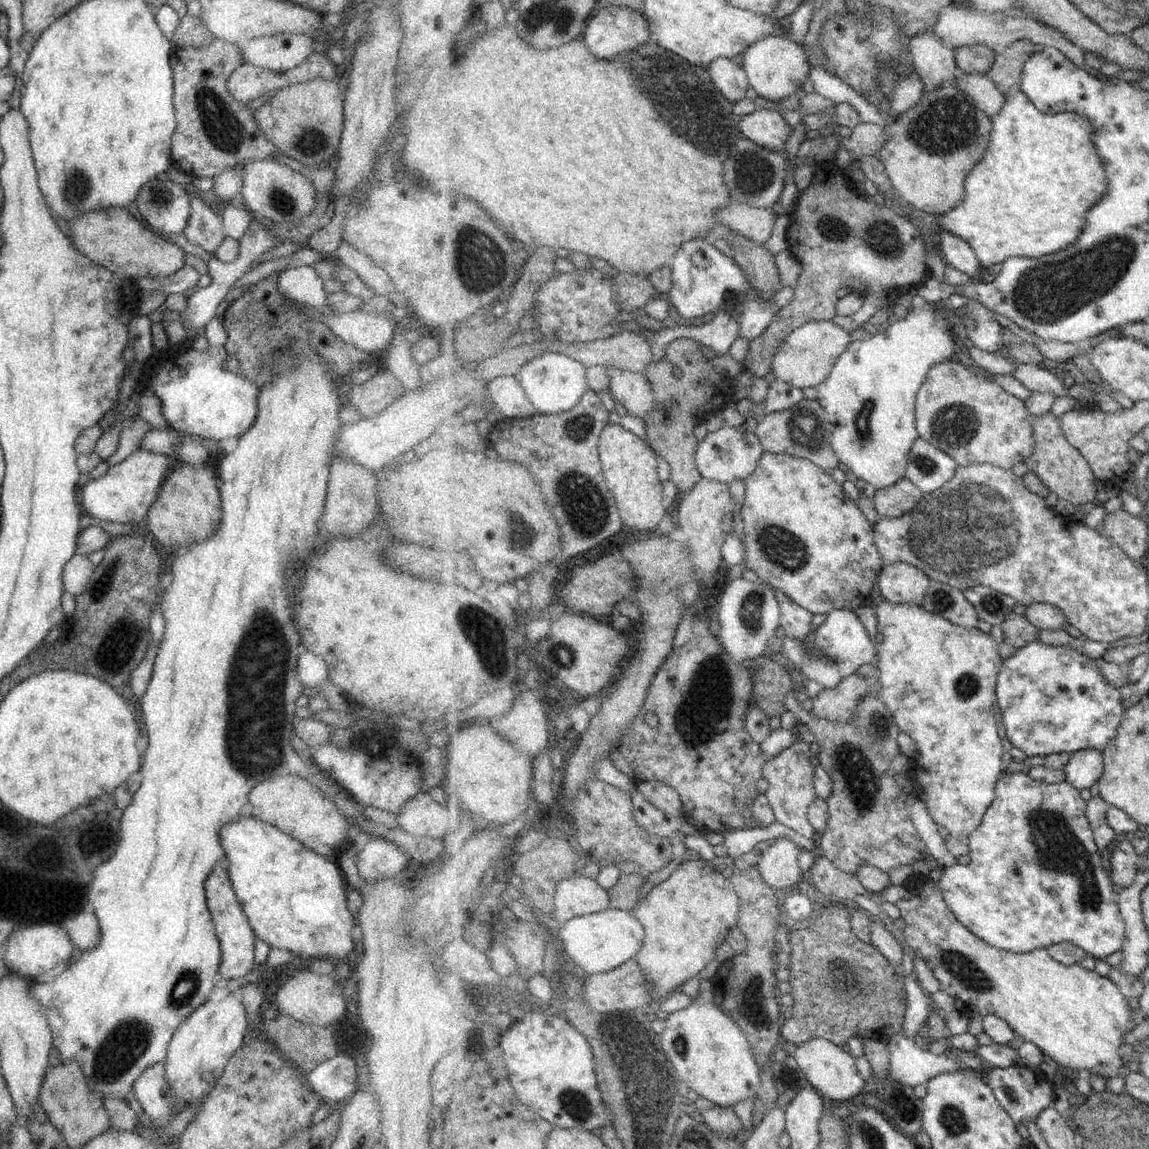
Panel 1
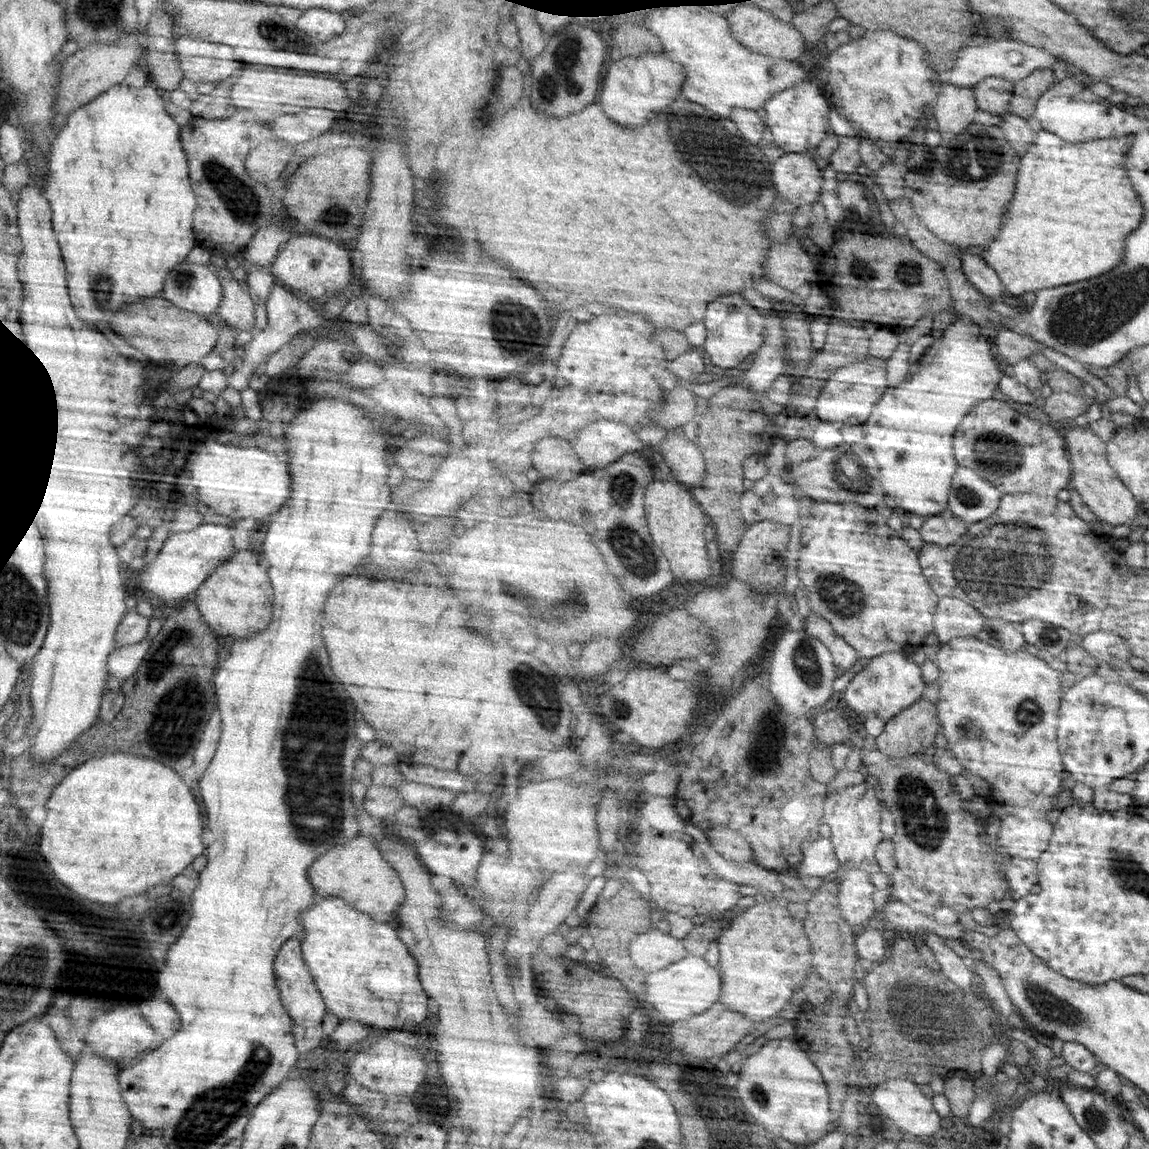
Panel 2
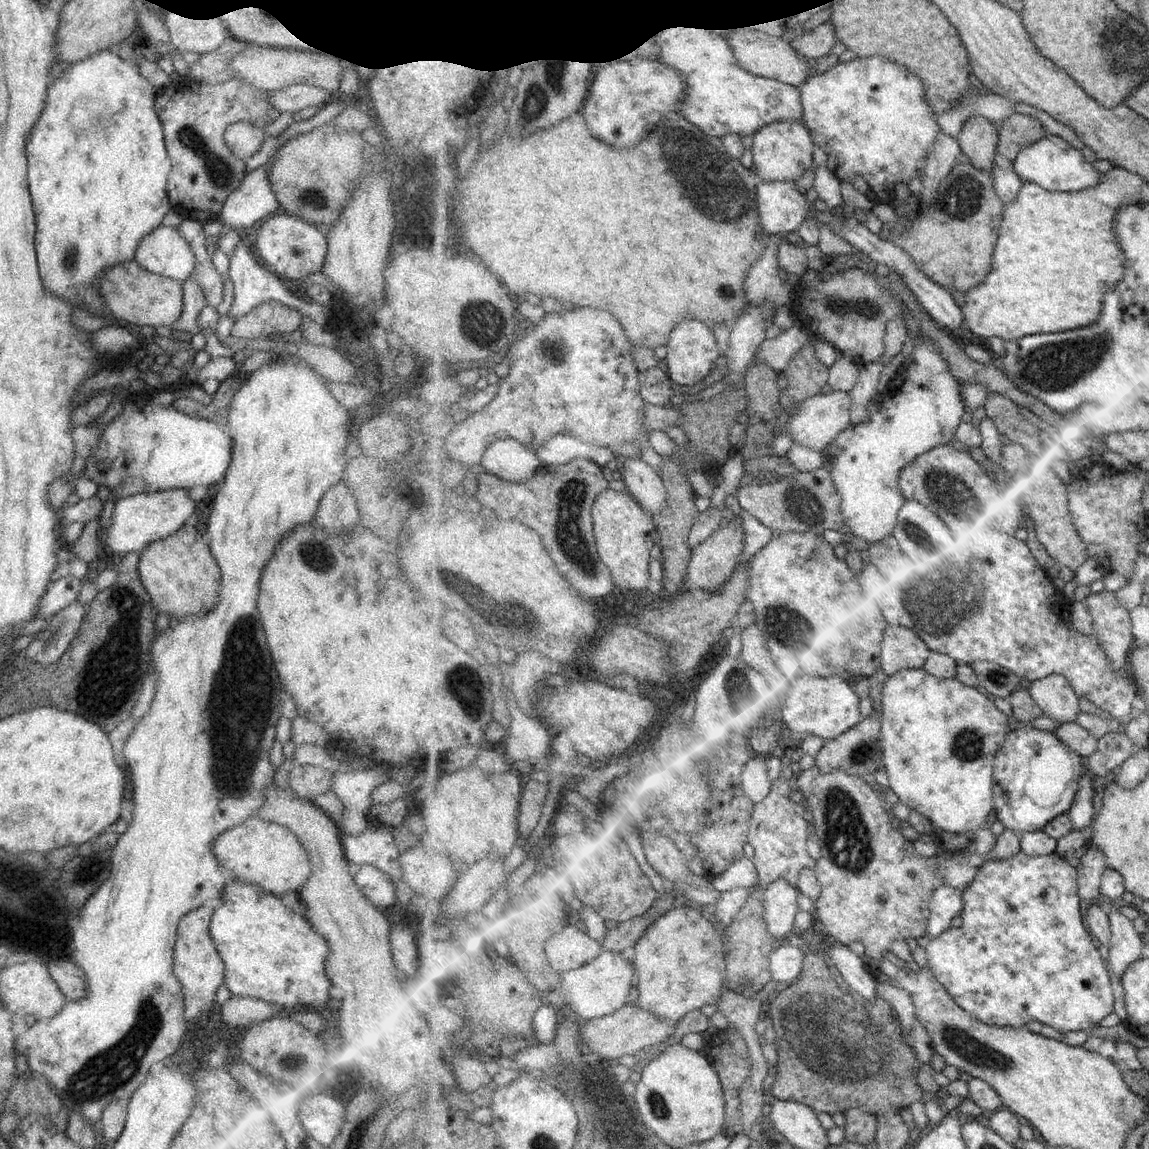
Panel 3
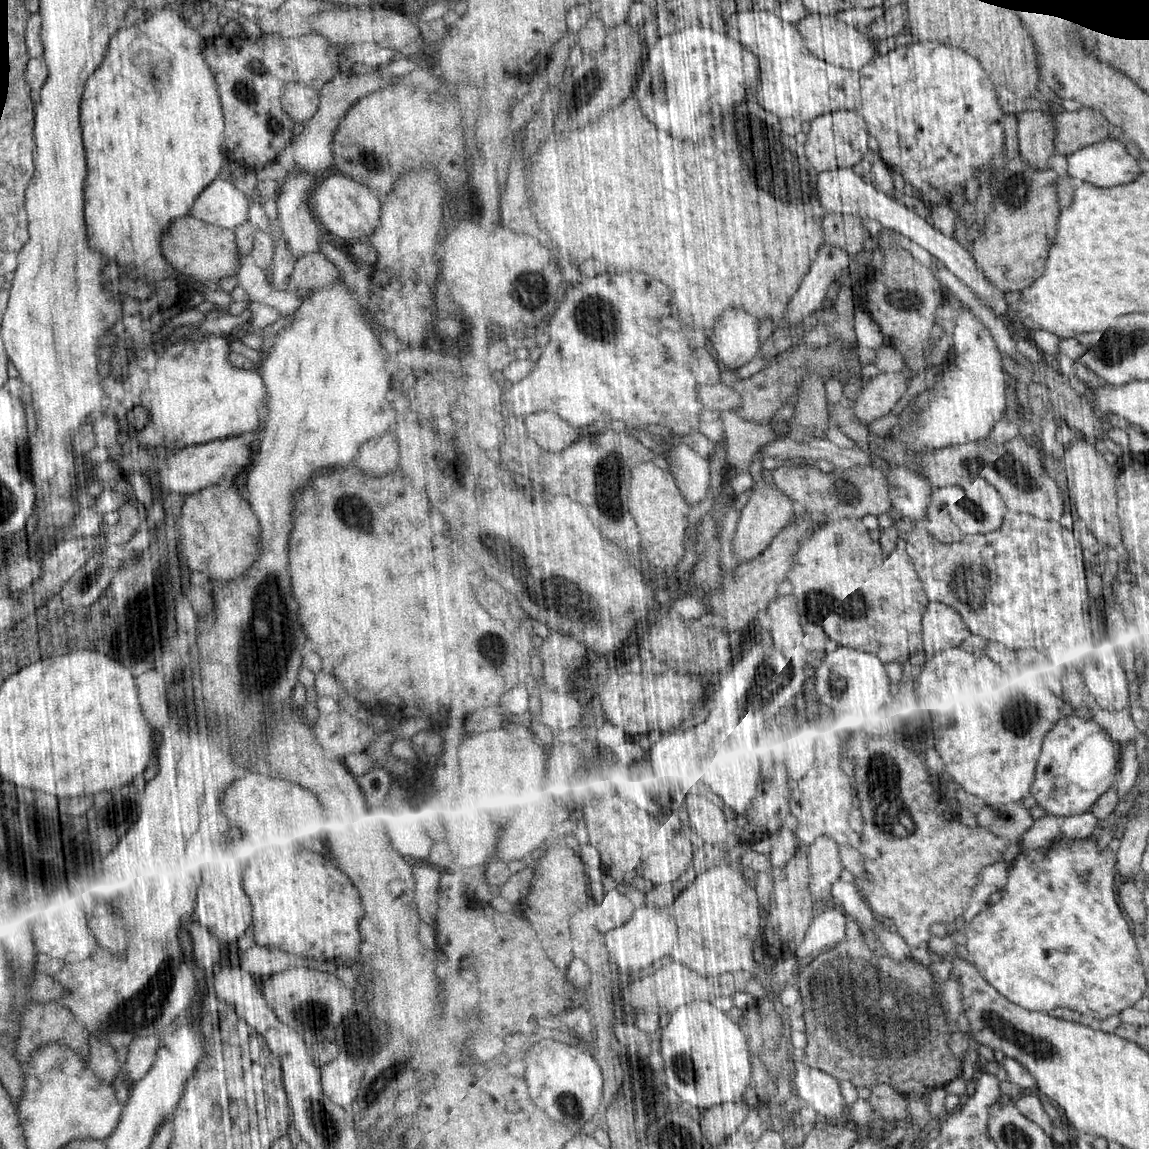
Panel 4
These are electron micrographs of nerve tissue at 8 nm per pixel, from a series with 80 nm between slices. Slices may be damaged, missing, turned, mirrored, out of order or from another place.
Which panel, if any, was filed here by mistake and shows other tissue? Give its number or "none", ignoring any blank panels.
none

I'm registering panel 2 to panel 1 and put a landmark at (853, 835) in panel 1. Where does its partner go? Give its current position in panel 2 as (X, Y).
(917, 872)

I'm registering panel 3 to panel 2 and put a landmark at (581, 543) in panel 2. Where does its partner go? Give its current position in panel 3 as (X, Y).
(522, 544)

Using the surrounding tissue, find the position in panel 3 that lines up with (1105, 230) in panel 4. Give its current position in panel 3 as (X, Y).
(1057, 234)

